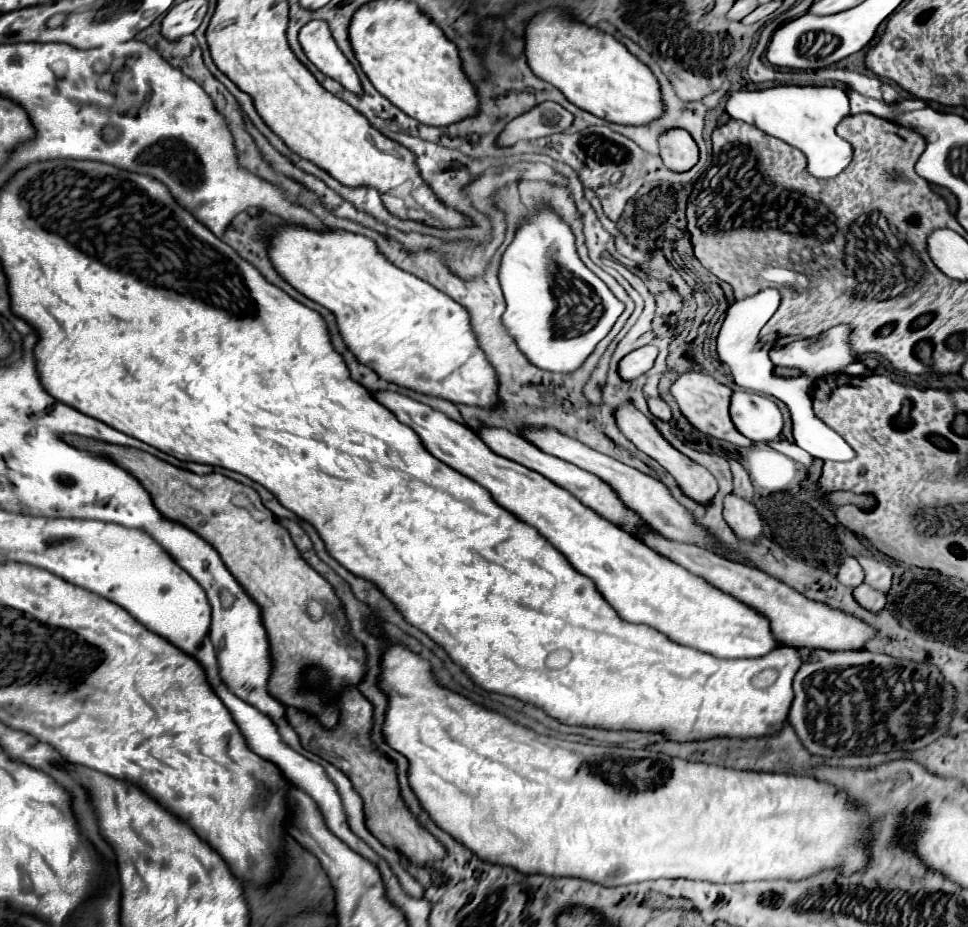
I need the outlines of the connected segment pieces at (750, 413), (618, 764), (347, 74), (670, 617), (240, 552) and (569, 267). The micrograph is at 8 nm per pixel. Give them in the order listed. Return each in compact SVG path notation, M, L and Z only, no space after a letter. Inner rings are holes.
M733 392L731 420L735 428L755 444L777 440L781 434L781 412L777 404L757 392Z
M387 642L381 660L383 664L381 664L379 688L385 692L389 700L385 712L383 736L393 750L401 752L409 760L409 772L407 772L409 786L413 788L415 796L419 798L431 820L441 830L459 840L479 860L485 860L489 864L509 866L521 874L545 874L553 878L571 876L571 878L597 882L603 886L623 886L623 884L635 884L657 878L693 878L709 882L747 882L747 880L769 880L769 878L799 880L803 876L811 876L827 868L857 872L865 868L869 862L869 856L865 852L865 814L859 812L843 792L837 792L833 786L825 782L819 782L815 778L777 774L777 772L745 772L745 770L709 766L701 762L687 762L681 758L669 758L665 754L651 752L647 748L631 750L621 746L593 746L593 744L579 744L579 742L535 734L529 728L509 720L507 716L487 710L475 704L473 700L443 688L433 676L431 664L403 644Z
M309 20L299 30L299 44L305 52L305 56L329 78L341 82L347 90L359 94L361 84L357 78L357 72L349 64L349 60L343 56L343 52L337 48L329 26L323 20Z
M377 390L371 392L371 396L391 410L399 422L409 426L437 460L481 484L501 508L533 526L577 572L593 580L599 594L623 620L653 626L673 642L707 652L715 658L759 658L779 648L769 632L767 618L753 608L643 546L641 540L587 508L571 492L545 476L497 456L467 426L399 392Z
M63 436L63 440L73 448L99 454L133 474L149 492L153 506L163 518L187 526L219 552L227 570L261 608L261 620L273 658L269 692L275 698L287 706L295 704L297 708L323 708L323 704L319 704L319 696L299 692L299 668L303 668L303 664L323 664L323 668L327 668L327 688L339 688L339 684L357 686L359 680L363 680L367 656L363 646L347 636L347 622L339 616L339 602L331 592L331 584L327 584L323 576L305 564L289 532L277 522L273 512L263 506L253 488L217 472L199 476L189 470L175 468L137 448L83 436ZM309 598L323 604L325 614L321 622L313 622L307 616L305 602Z
M547 202L541 204L541 206L537 206L535 210L529 210L529 212L521 218L521 222L519 222L519 226L517 226L517 230L515 230L513 242L511 242L511 244L507 246L507 250L503 252L501 268L499 268L499 282L501 282L501 288L503 288L505 300L507 300L507 310L505 310L505 314L503 314L503 324L505 324L505 328L507 328L507 332L515 338L519 350L529 358L531 364L535 364L537 368L549 370L549 372L573 372L573 370L577 370L577 368L583 364L583 360L593 352L593 348L609 334L611 326L615 324L615 320L617 320L617 318L621 316L621 312L625 310L623 302L615 298L615 294L607 288L607 284L605 284L603 280L599 280L599 278L581 262L581 258L579 258L579 254L577 254L577 248L575 248L575 236L573 236L573 232L571 232L571 226L569 226Z

